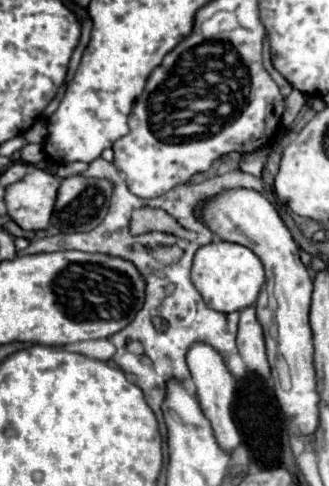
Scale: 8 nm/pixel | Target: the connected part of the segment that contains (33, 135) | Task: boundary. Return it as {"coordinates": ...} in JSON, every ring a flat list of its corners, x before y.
{"coordinates":[[38,119,26,133,24,133,24,139,26,143,42,143,46,137,46,123,42,119]]}

